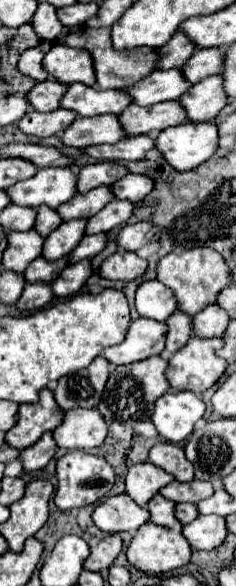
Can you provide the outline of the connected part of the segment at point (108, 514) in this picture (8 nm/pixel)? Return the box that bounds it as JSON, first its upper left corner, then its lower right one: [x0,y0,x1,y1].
[92,495,150,533]

